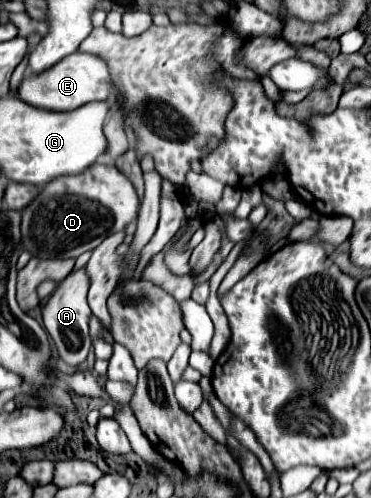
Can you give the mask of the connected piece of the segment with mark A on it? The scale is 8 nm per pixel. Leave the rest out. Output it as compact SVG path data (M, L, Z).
M85 269L75 271L61 281L61 285L55 289L51 299L43 307L43 325L55 343L57 355L61 361L73 367L81 365L91 349L91 337L87 329L87 319L91 315L91 309L87 305L87 289L89 289L89 279L85 275Z

